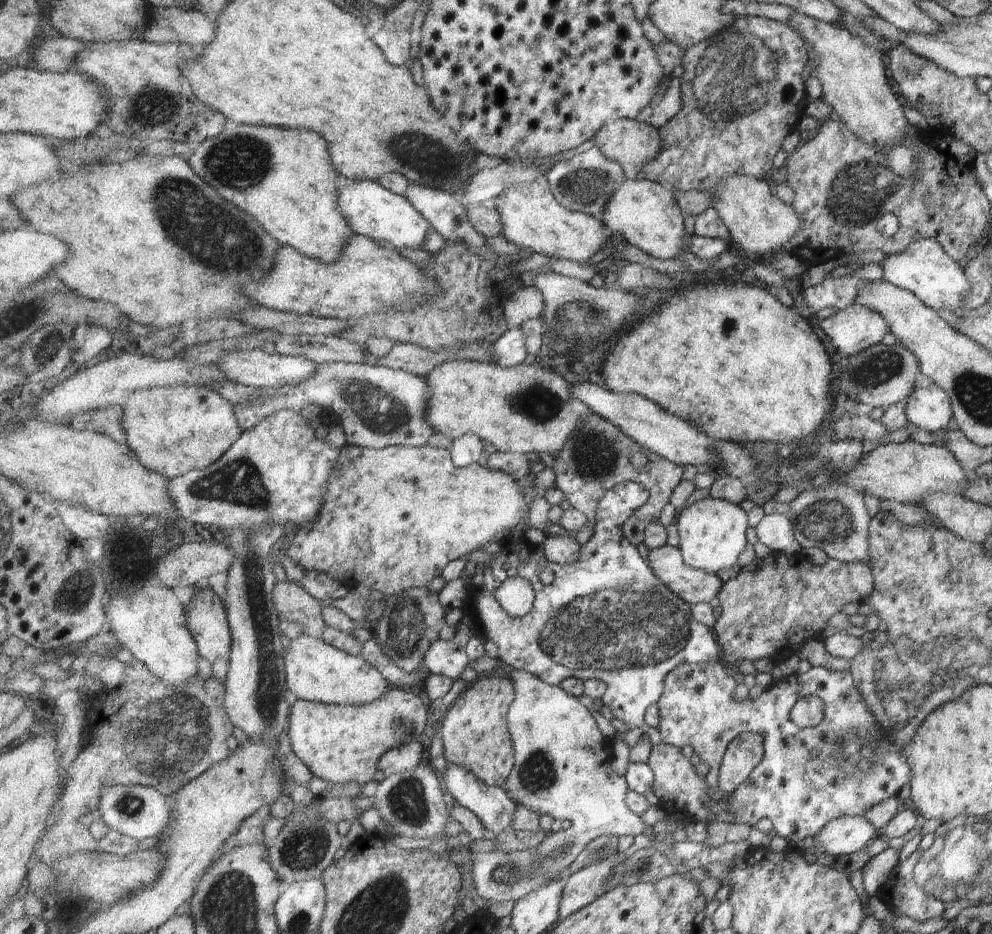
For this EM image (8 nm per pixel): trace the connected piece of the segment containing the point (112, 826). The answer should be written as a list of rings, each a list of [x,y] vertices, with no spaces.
[[[113,785],[103,789],[101,793],[98,812],[101,820],[111,831],[117,831],[126,837],[137,839],[159,836],[160,832],[170,821],[171,810],[169,798],[155,788],[145,785]]]

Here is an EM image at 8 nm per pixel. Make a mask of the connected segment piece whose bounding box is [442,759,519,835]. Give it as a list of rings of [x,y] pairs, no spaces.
[[[447,759],[446,769],[442,778],[445,789],[452,795],[452,798],[465,808],[472,810],[486,824],[489,831],[497,835],[510,828],[510,824],[513,822],[513,815],[519,804],[505,793],[499,785],[489,786],[480,781],[468,768]]]

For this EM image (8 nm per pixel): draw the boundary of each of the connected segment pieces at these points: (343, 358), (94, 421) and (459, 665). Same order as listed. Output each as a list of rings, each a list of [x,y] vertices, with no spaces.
[[[327,335],[275,336],[275,350],[280,355],[303,357],[316,363],[362,363],[365,346],[341,337]]]
[[[119,406],[85,411],[72,418],[71,425],[80,431],[92,430],[109,435],[119,444],[127,444],[127,433],[123,425],[124,408]]]
[[[439,639],[426,652],[424,665],[434,675],[443,675],[457,680],[469,666],[465,647],[458,646],[452,639]]]

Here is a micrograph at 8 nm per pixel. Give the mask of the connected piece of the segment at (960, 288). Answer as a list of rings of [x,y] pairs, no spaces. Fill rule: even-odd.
[[[925,237],[919,240],[914,240],[898,253],[886,253],[883,260],[878,262],[881,272],[883,272],[881,280],[894,284],[899,288],[904,288],[915,295],[928,309],[948,309],[960,308],[962,298],[968,291],[968,282],[963,274],[962,268],[942,249],[942,246],[932,238]]]

